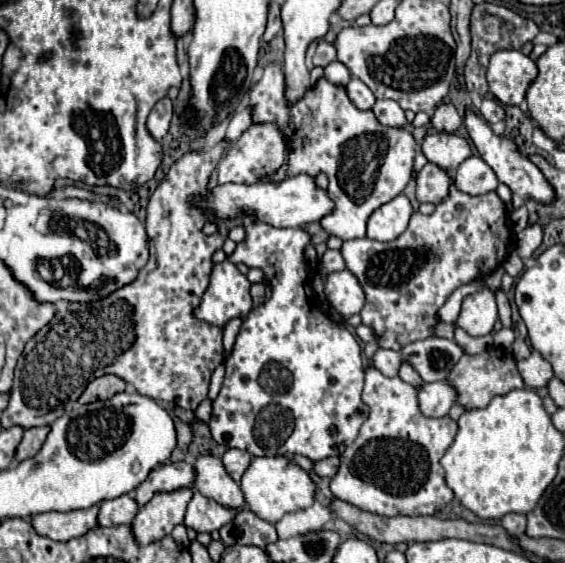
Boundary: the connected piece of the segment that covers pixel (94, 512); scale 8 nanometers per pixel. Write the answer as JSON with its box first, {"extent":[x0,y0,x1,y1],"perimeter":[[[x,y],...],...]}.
{"extent":[32,506,98,542],"perimeter":[[[98,506],[88,510],[70,510],[70,512],[46,512],[32,518],[32,526],[38,534],[48,536],[58,542],[66,542],[78,536],[84,536],[98,522]]]}

